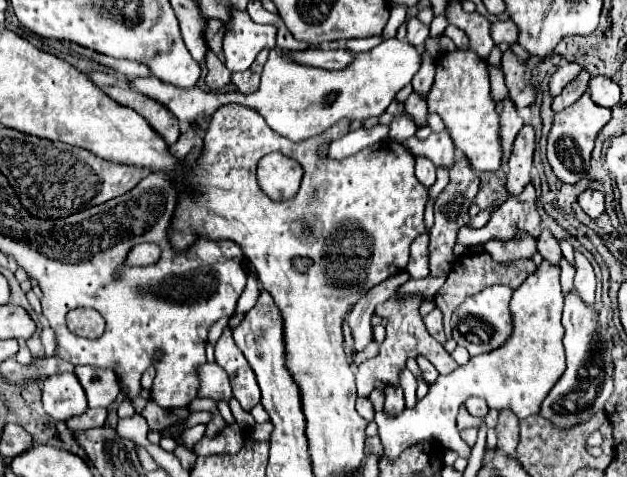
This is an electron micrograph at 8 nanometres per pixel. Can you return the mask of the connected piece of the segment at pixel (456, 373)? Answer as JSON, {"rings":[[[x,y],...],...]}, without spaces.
{"rings":[[[544,261],[536,269],[536,273],[530,275],[512,295],[512,301],[510,301],[512,333],[510,333],[510,337],[506,339],[504,345],[500,345],[498,349],[494,349],[490,353],[480,353],[480,355],[472,357],[466,365],[454,369],[448,375],[440,375],[436,379],[436,383],[430,385],[428,395],[424,399],[420,399],[414,409],[404,409],[394,419],[386,417],[384,413],[376,413],[374,421],[376,421],[378,429],[380,429],[384,455],[394,461],[410,445],[416,445],[416,443],[422,443],[422,441],[436,441],[442,447],[448,447],[450,451],[456,451],[458,457],[468,459],[472,449],[470,449],[470,445],[466,445],[460,439],[460,433],[456,429],[456,411],[470,395],[476,395],[476,397],[484,399],[488,403],[488,407],[492,407],[492,409],[504,409],[504,407],[512,409],[518,419],[526,419],[530,415],[536,415],[540,405],[542,405],[542,401],[546,399],[546,393],[550,393],[550,389],[558,383],[558,377],[562,377],[562,373],[566,371],[566,355],[564,355],[564,347],[562,347],[564,327],[560,323],[562,307],[564,307],[564,299],[562,299],[562,291],[560,291],[560,267],[550,265],[548,261]]]}

